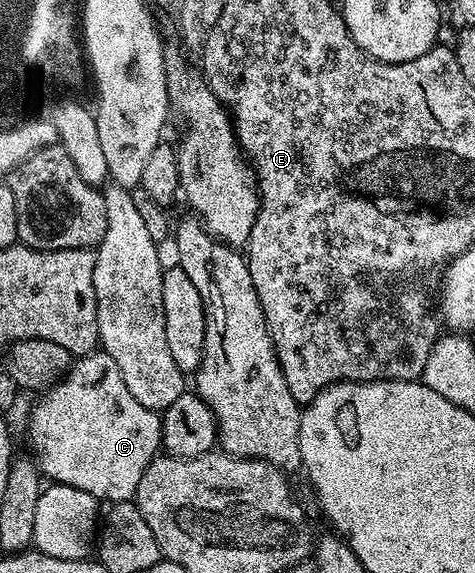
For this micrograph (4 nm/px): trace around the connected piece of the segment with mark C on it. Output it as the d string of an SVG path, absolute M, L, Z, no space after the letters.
M102 349L79 356L64 378L53 383L37 399L40 400L28 415L28 443L41 476L53 484L85 490L99 501L131 500L138 489L138 481L142 481L142 473L161 450L160 415L146 409L146 405L126 389L126 381L122 381L114 357Z

